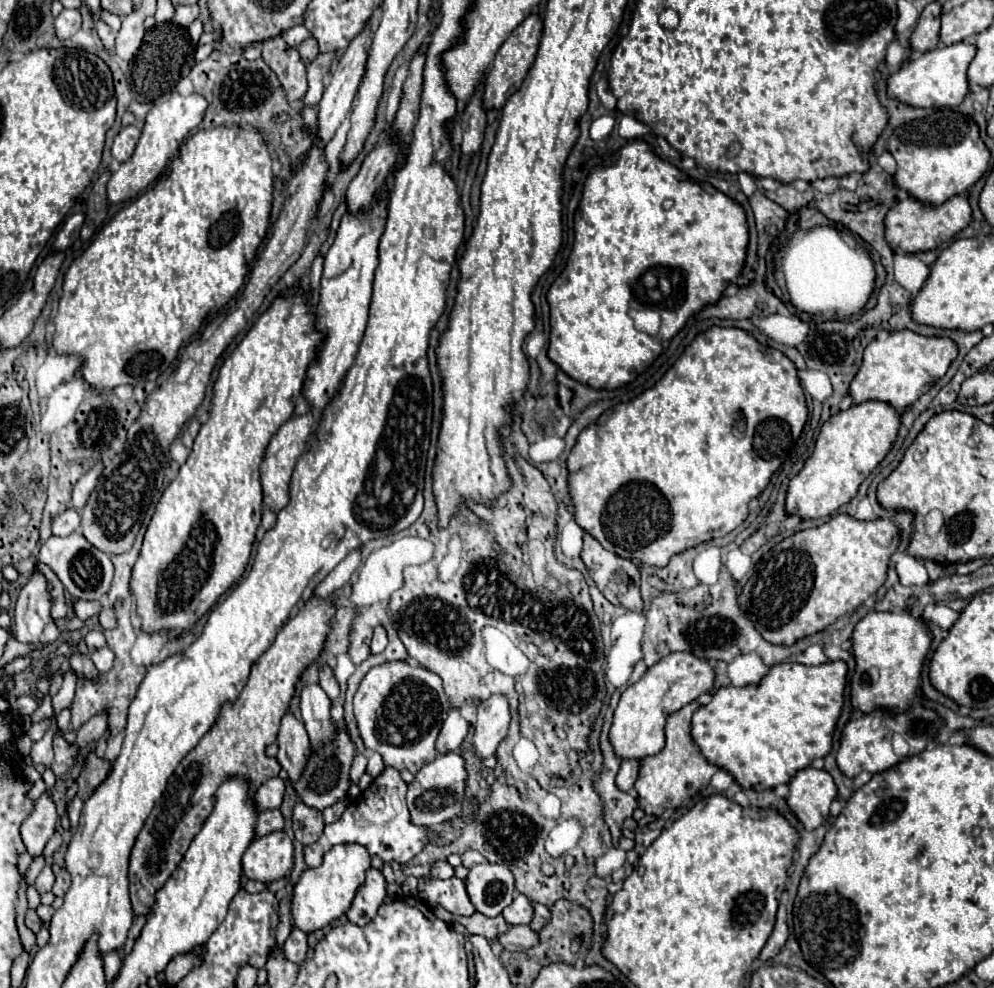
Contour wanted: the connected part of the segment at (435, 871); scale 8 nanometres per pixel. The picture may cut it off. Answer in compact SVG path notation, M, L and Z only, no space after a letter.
M436 860L433 861L430 874L428 874L430 878L450 878L454 876L453 868L448 862Z

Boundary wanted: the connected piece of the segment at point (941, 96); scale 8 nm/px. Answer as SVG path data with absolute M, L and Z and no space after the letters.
M958 42L952 46L938 46L930 52L924 52L920 58L902 64L898 72L888 78L886 94L908 106L918 108L942 108L942 106L958 106L968 94L966 70L974 58L974 44Z

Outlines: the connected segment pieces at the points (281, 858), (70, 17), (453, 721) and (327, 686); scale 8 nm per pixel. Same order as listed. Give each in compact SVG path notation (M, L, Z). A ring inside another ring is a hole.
M284 830L270 832L250 842L242 856L242 870L250 880L278 880L292 868L292 840Z
M62 10L60 16L54 20L54 28L56 28L56 36L60 40L68 40L72 38L82 26L82 16L78 10Z
M450 710L448 718L442 724L442 730L436 738L436 754L448 754L448 752L458 752L464 736L468 734L470 724L460 716L460 710Z
M322 668L320 670L320 686L322 686L322 690L328 694L328 698L334 704L338 700L338 696L340 696L340 688L338 688L338 682L336 682L334 672L330 668Z

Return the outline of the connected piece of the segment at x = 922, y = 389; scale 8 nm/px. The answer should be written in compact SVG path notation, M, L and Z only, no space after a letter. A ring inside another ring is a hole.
M910 330L892 332L886 340L874 340L866 346L862 364L850 382L848 394L852 404L878 400L890 404L896 412L902 412L946 374L956 354L958 348L950 338L926 338Z

